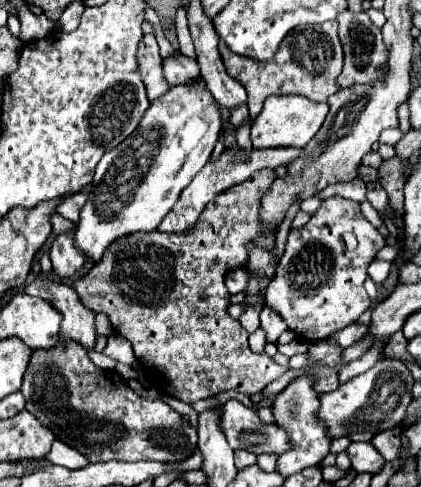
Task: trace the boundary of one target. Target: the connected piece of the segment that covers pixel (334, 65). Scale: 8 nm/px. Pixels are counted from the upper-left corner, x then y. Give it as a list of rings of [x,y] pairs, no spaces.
[[[328,21],[328,23],[320,23],[320,25],[304,25],[304,27],[298,27],[296,31],[290,31],[290,35],[280,45],[276,59],[270,59],[268,63],[252,63],[250,59],[232,55],[232,51],[228,51],[224,47],[224,43],[220,43],[218,49],[220,49],[220,55],[222,55],[228,75],[234,77],[248,93],[250,115],[248,115],[248,121],[242,123],[236,131],[238,147],[246,153],[252,151],[250,123],[262,111],[262,103],[266,97],[270,97],[270,95],[302,95],[302,97],[308,97],[310,101],[320,103],[342,89],[338,85],[338,75],[342,73],[342,45],[338,39],[336,21]]]

